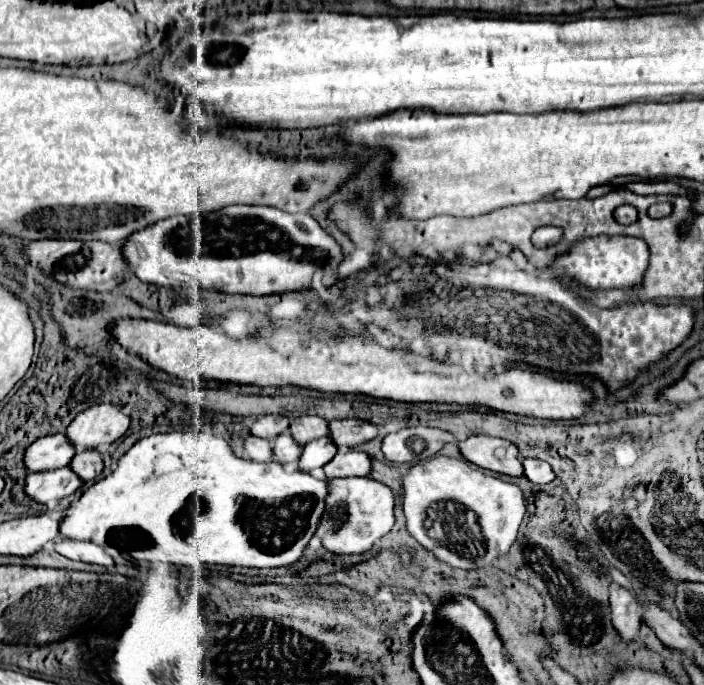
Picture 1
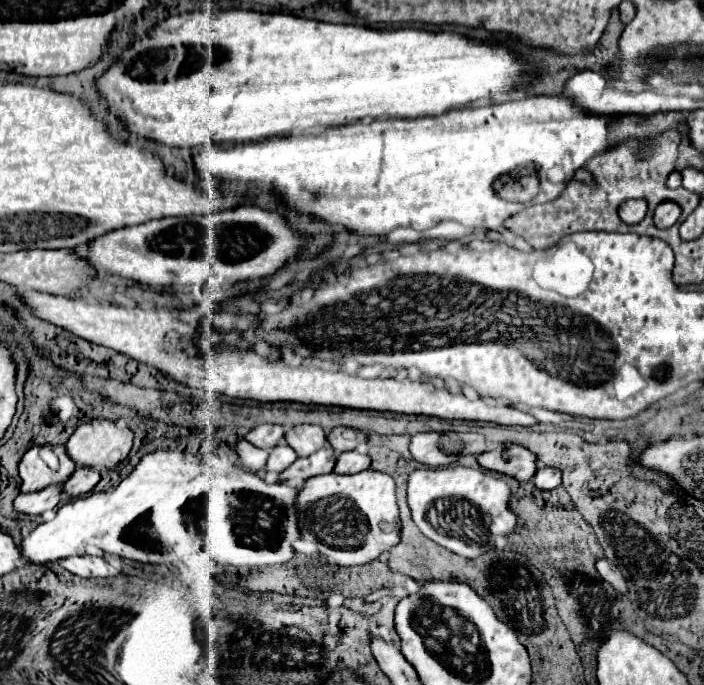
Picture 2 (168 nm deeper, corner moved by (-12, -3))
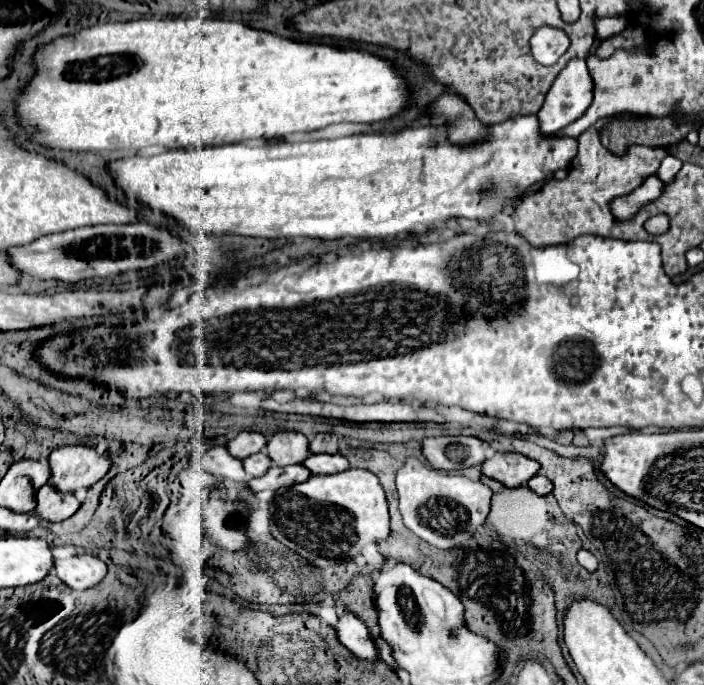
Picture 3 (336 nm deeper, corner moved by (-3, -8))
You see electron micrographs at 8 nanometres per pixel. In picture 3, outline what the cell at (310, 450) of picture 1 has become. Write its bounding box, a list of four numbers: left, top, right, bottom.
[247,464,311,492]

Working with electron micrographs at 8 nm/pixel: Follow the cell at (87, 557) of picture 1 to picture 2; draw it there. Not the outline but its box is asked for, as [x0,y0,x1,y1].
[60,555,120,579]

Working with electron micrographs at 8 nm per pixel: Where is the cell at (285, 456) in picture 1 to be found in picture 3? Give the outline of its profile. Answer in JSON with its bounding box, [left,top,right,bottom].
[243,450,273,478]

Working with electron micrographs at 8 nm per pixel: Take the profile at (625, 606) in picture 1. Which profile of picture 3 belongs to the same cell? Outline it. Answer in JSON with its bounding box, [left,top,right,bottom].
[577,550,597,572]

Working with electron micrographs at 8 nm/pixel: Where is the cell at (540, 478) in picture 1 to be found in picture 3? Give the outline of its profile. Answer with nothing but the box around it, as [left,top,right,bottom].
[527,476,553,496]

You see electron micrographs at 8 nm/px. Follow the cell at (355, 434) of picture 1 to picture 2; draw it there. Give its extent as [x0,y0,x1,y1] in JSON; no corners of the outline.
[328,427,366,455]

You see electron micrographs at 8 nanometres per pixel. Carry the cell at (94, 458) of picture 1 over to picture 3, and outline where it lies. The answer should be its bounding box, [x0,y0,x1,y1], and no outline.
[35,484,81,522]

